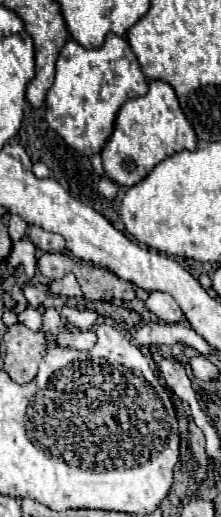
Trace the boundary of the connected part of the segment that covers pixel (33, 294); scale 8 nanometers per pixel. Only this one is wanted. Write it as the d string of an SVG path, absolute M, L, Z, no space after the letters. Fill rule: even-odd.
M31 285L27 286L23 290L23 293L28 303L31 306L36 307L36 308L38 307L38 301L44 301L45 296L47 296L44 290L40 290L36 288L35 286L31 286ZM27 291L28 291L28 294L26 294Z

